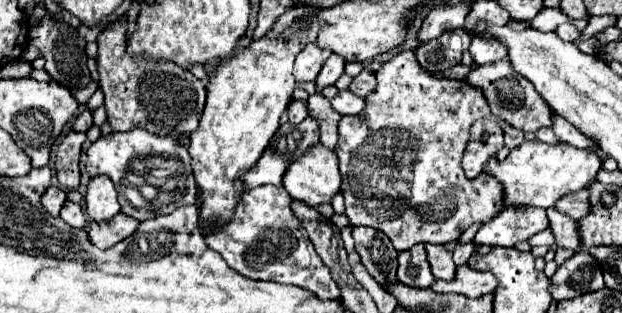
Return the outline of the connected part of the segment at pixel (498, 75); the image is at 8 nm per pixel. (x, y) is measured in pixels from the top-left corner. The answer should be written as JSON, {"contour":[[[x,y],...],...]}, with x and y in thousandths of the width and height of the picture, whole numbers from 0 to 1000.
{"contour":[[[804,192],[794,204],[778,204],[778,211],[759,217],[746,256],[749,256],[749,268],[772,281],[788,332],[788,351],[801,377],[823,396],[826,409],[836,409],[839,422],[862,422],[871,403],[887,403],[884,339],[878,332],[878,319],[859,288],[859,275],[846,249],[833,243],[833,230],[820,211],[817,192]]]}

